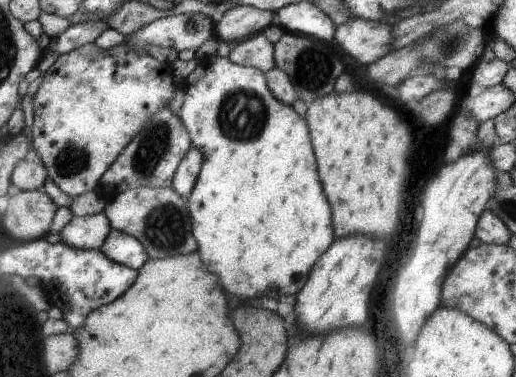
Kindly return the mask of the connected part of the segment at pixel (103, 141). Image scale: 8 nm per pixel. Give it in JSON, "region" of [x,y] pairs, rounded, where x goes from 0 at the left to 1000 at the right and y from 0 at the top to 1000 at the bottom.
{"region":[[[174,114],[143,130],[136,141],[112,146],[105,170],[85,191],[85,204],[78,233],[64,255],[66,263],[66,326],[62,326],[62,371],[66,382],[66,419],[74,422],[87,443],[93,469],[101,475],[120,507],[134,517],[138,525],[151,523],[167,509],[174,509],[184,501],[192,501],[194,475],[205,456],[205,448],[213,446],[213,438],[221,432],[221,422],[236,403],[236,395],[252,379],[252,369],[260,366],[260,358],[279,337],[279,326],[295,310],[295,300],[302,300],[306,289],[314,289],[316,281],[328,281],[329,263],[337,252],[337,239],[345,228],[345,215],[337,199],[333,172],[324,167],[312,167],[289,146],[285,135],[275,130],[260,130],[260,125],[244,119],[244,114],[233,117],[215,130],[194,130],[184,114]]]}

